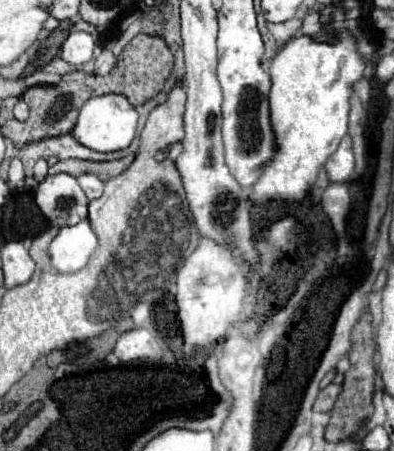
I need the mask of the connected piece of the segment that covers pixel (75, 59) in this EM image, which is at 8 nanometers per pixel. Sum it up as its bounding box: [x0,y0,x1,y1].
[61,31,97,65]

